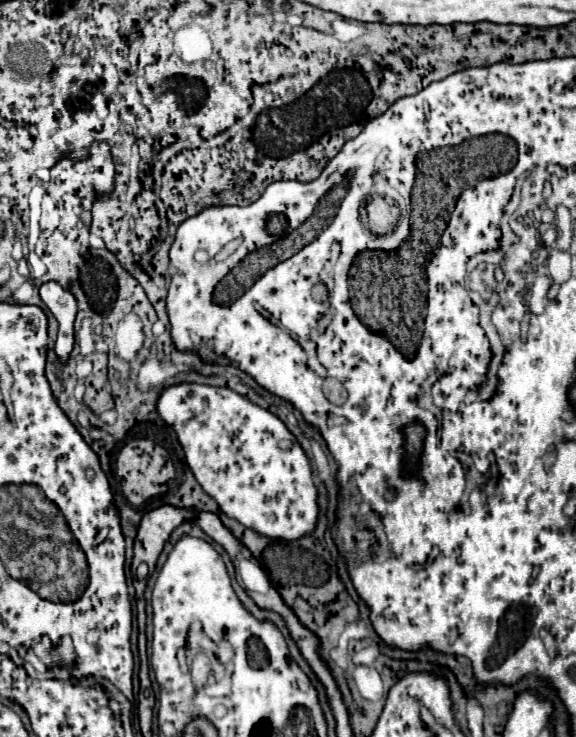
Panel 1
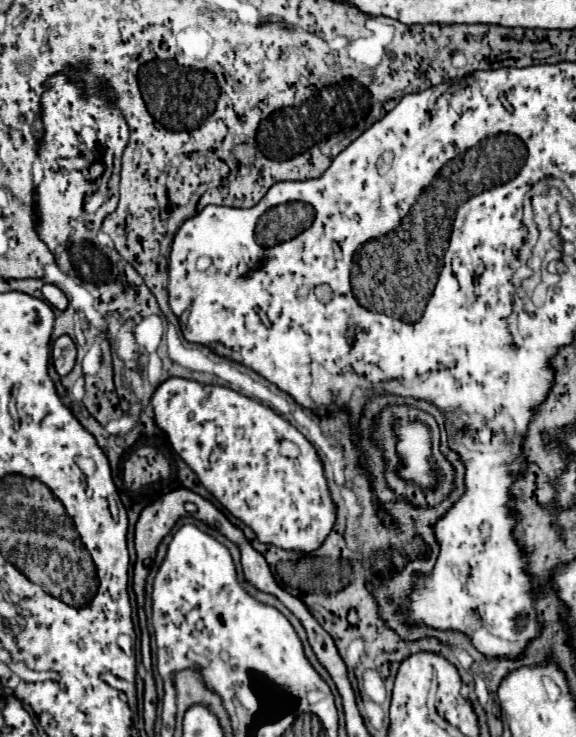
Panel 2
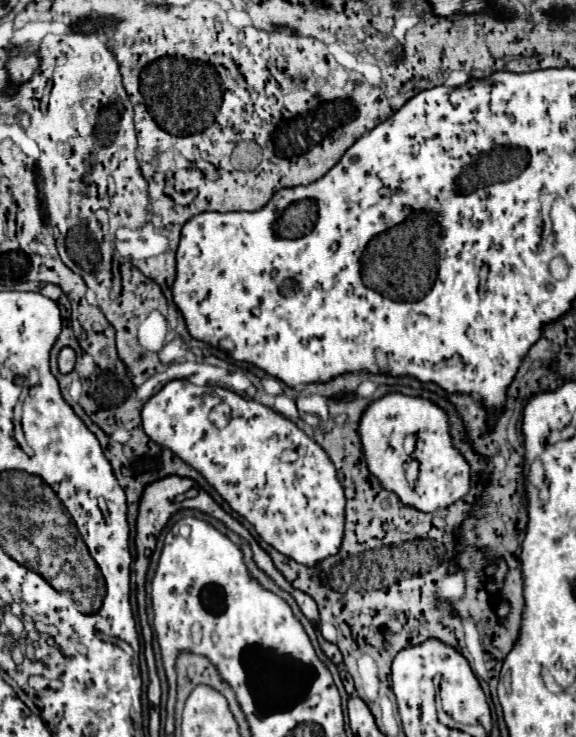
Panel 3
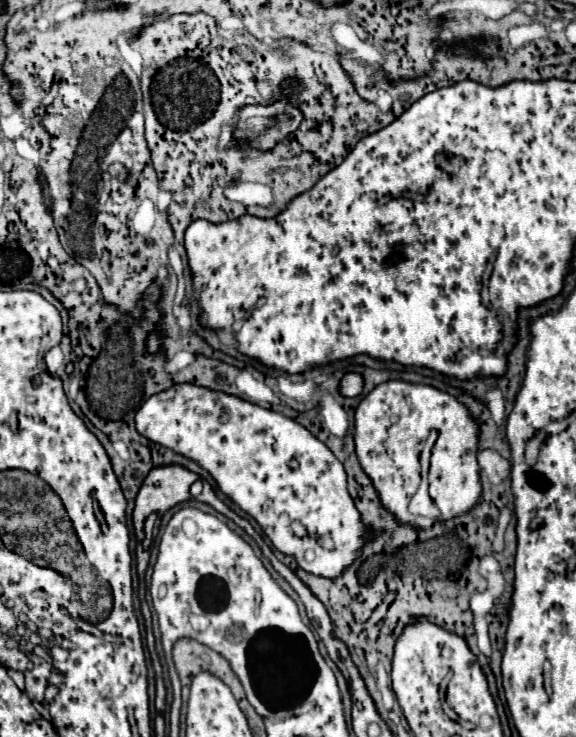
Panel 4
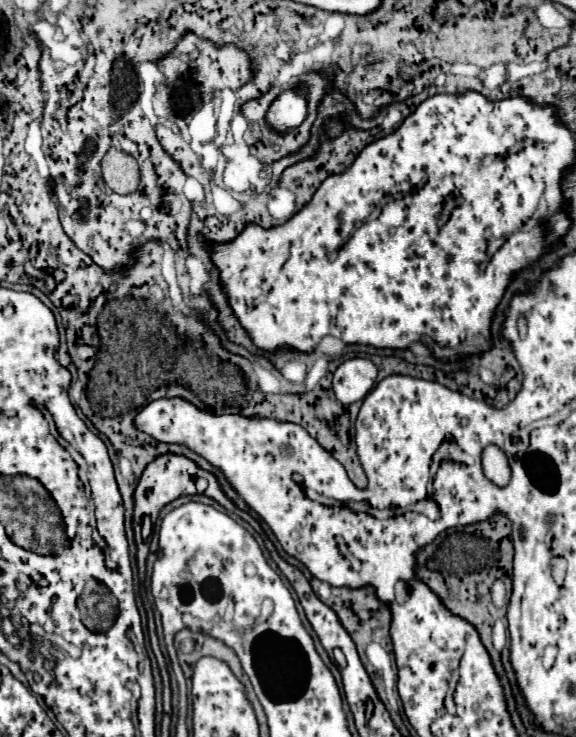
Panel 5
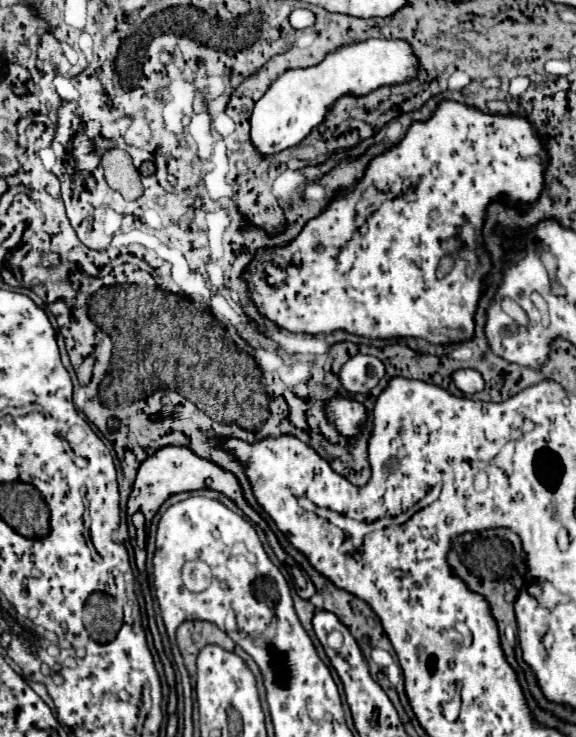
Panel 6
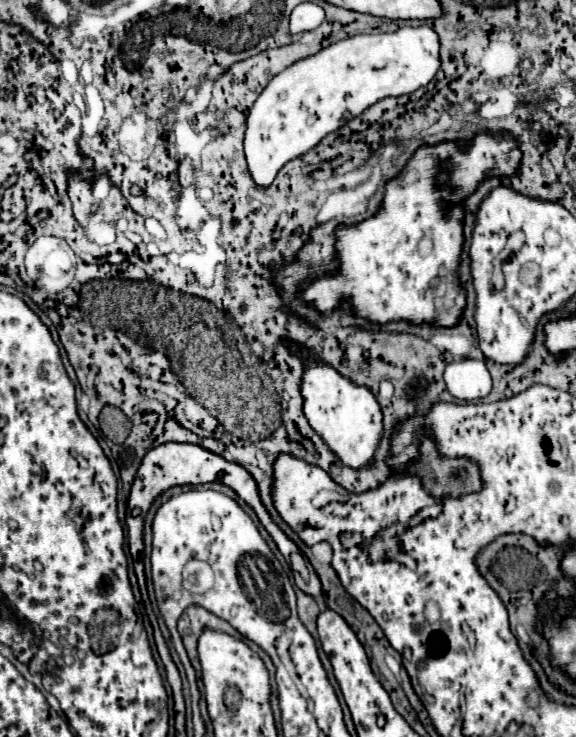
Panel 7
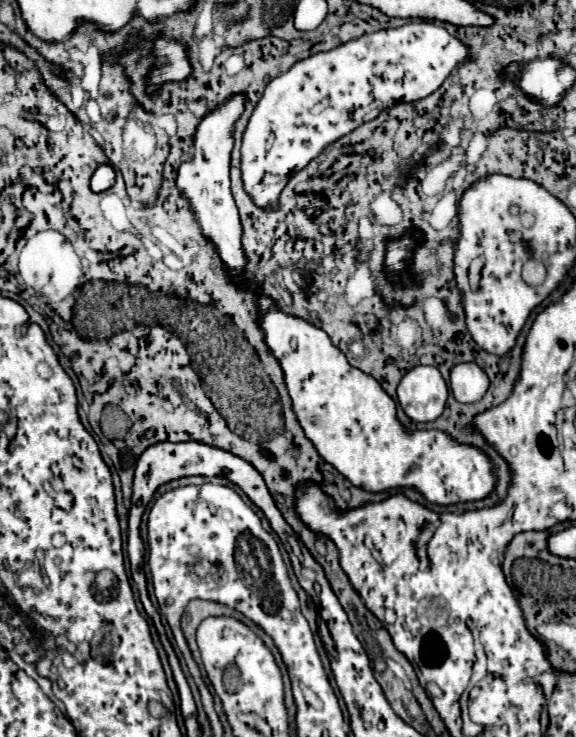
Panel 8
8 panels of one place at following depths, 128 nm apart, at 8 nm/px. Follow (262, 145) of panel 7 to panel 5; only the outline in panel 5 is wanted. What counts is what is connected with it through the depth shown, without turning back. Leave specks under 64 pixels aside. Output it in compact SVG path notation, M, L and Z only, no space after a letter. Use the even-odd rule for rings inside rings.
M284 90L268 110L268 124L278 132L294 130L306 118L306 100L296 90Z

